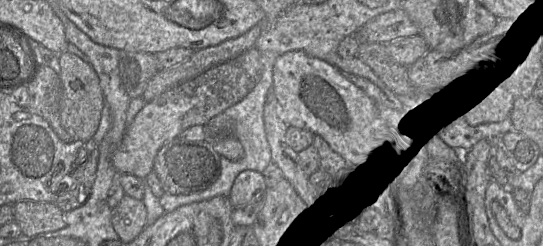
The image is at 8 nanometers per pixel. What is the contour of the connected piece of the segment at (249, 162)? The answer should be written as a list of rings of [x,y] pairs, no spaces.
[[[271,51],[262,52],[263,74],[261,80],[256,87],[240,102],[229,107],[223,114],[230,117],[235,124],[235,136],[240,141],[244,148],[244,156],[239,161],[230,161],[221,156],[221,171],[217,182],[201,192],[195,192],[188,195],[171,195],[164,193],[159,202],[166,212],[171,212],[180,206],[188,205],[194,202],[200,202],[211,199],[213,196],[226,190],[231,178],[237,176],[243,171],[256,171],[263,173],[263,171],[272,163],[271,149],[267,140],[265,123],[264,123],[264,106],[268,94],[272,91],[273,86],[273,65],[278,55]]]

